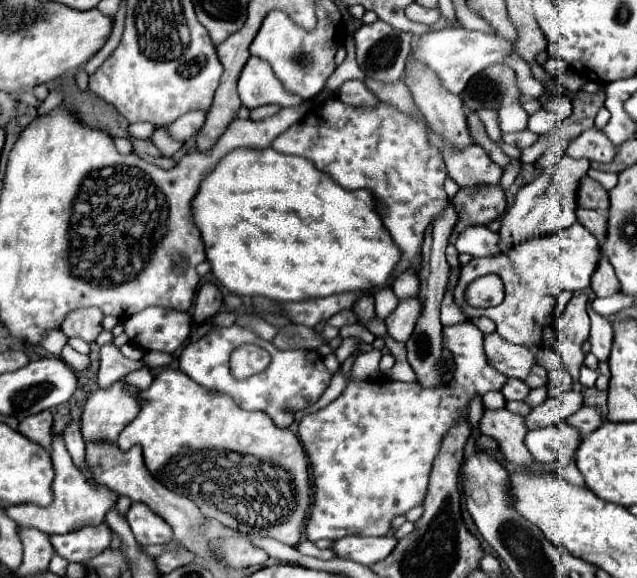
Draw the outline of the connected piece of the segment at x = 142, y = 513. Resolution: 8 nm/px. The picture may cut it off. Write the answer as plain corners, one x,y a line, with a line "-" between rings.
133,502
129,512
125,514
135,538
139,544
167,544
173,540
173,528
157,516
153,510
147,508
147,504

